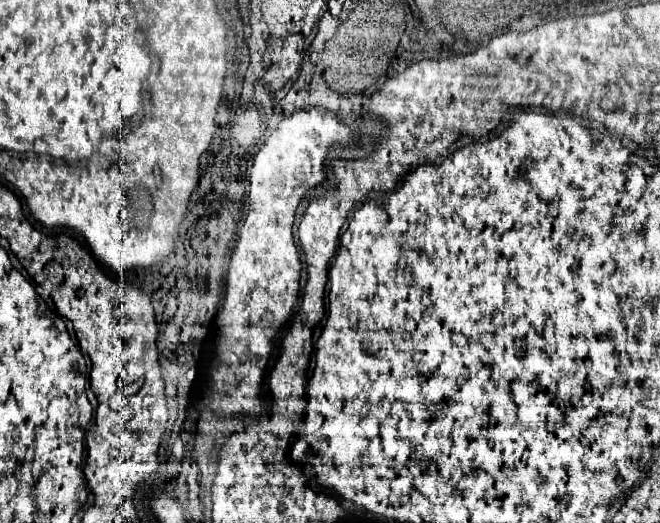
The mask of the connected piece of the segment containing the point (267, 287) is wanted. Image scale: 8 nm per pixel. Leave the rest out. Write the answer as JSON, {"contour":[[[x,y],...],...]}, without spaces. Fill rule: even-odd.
{"contour":[[[313,106],[309,110],[299,110],[287,120],[279,122],[275,136],[267,142],[265,156],[261,152],[255,156],[255,164],[265,162],[265,170],[253,170],[253,186],[249,190],[249,210],[245,222],[239,230],[239,240],[231,256],[227,284],[225,284],[225,298],[221,312],[217,312],[215,328],[217,328],[217,342],[215,342],[215,360],[211,368],[211,408],[221,412],[223,416],[231,416],[237,412],[259,414],[263,412],[263,382],[267,370],[267,358],[271,352],[271,342],[277,336],[279,328],[289,318],[293,306],[297,304],[299,296],[299,278],[301,278],[301,260],[293,242],[293,220],[295,210],[301,198],[317,184],[323,182],[323,162],[327,150],[335,144],[347,144],[353,140],[353,134],[347,126],[343,126],[333,112]]]}

